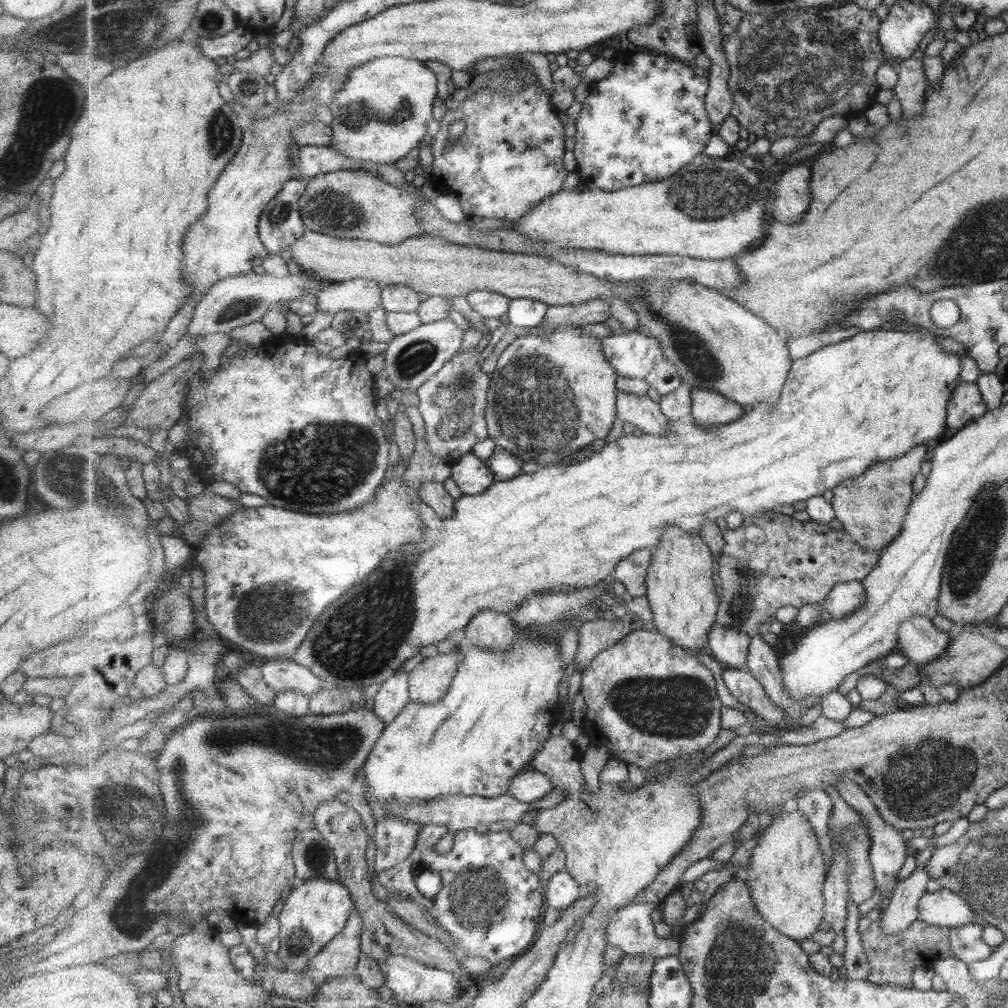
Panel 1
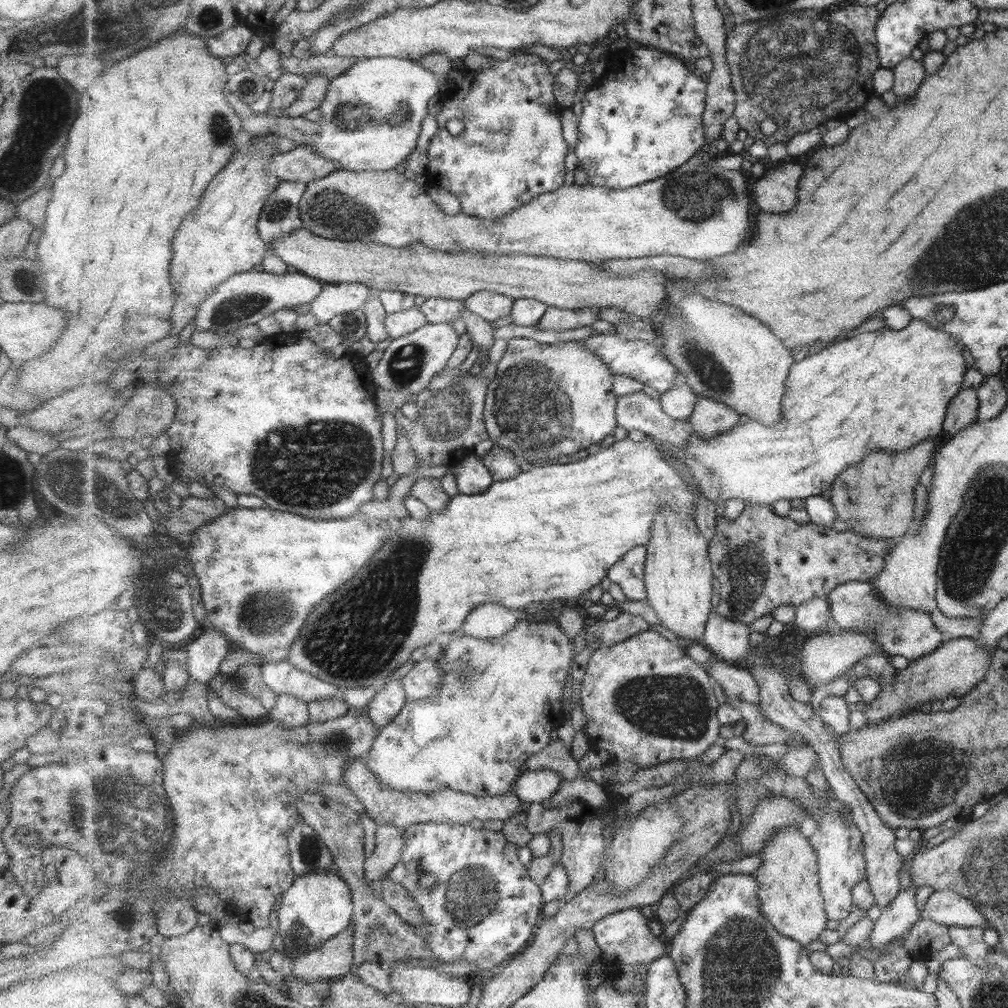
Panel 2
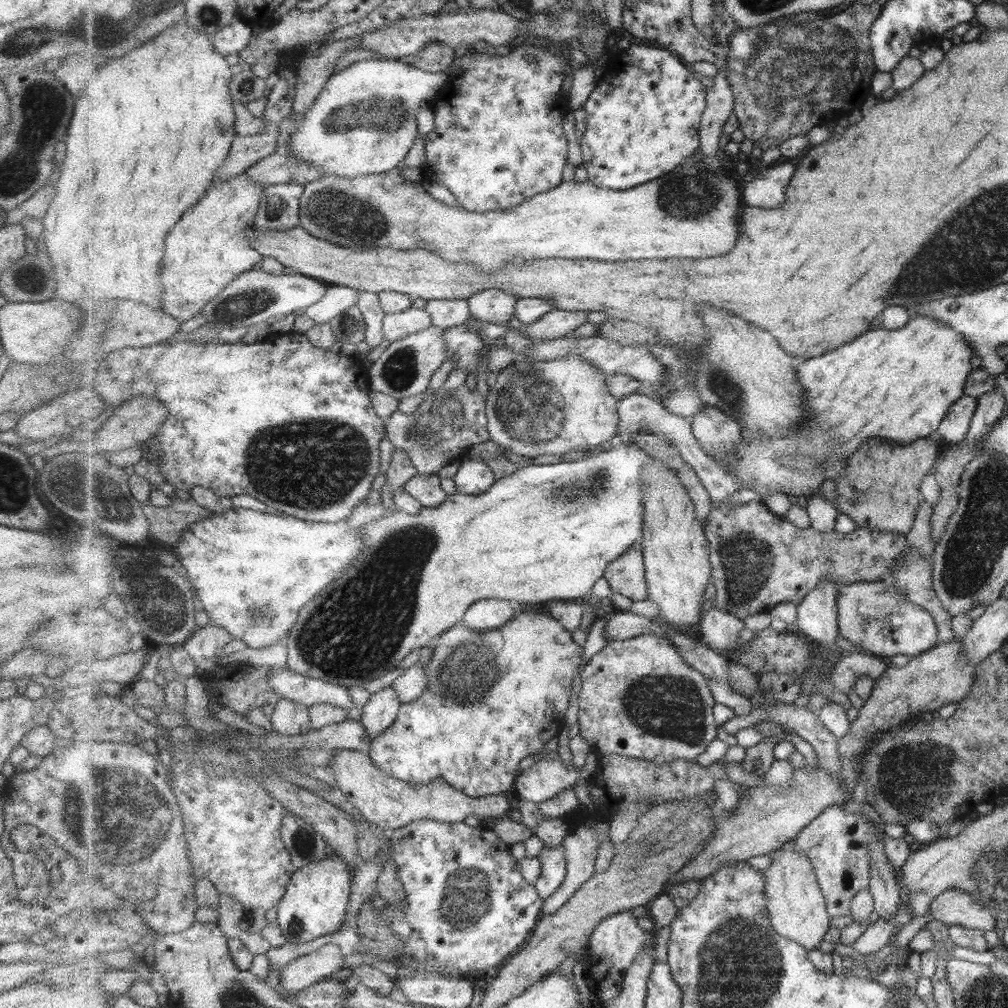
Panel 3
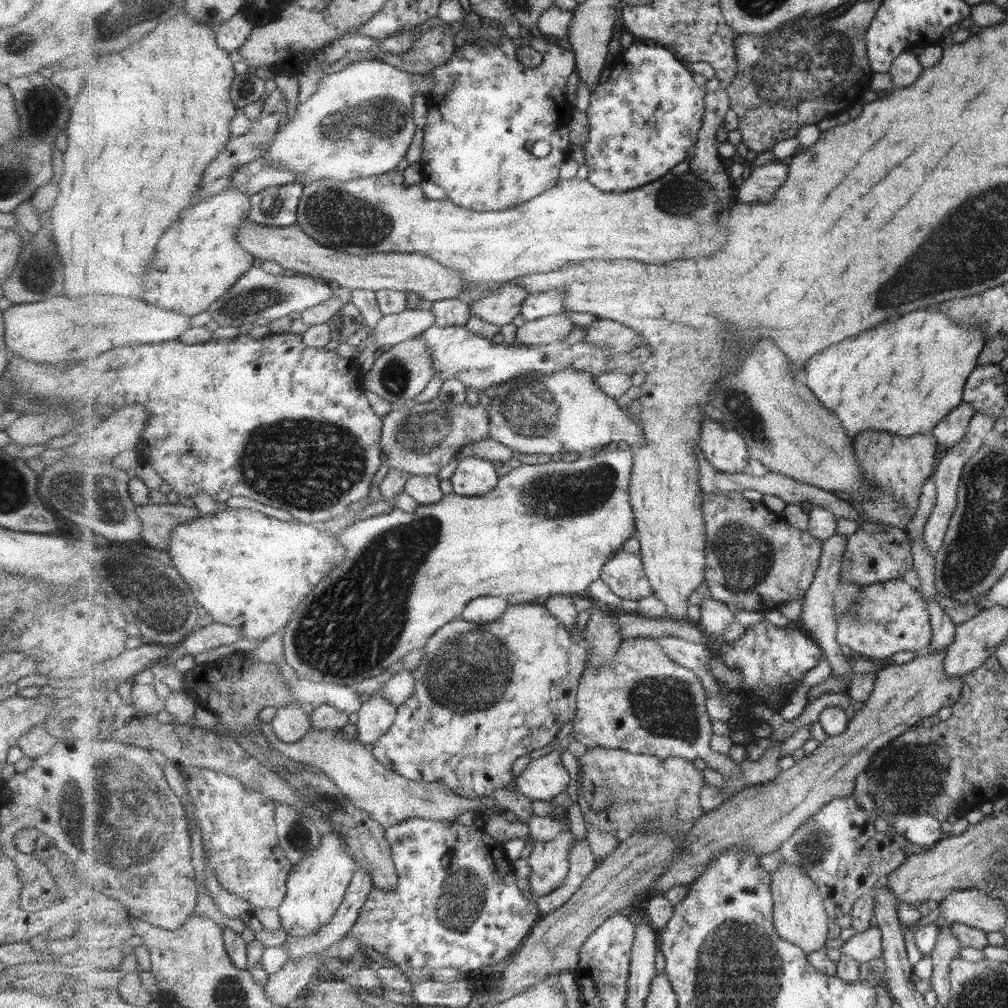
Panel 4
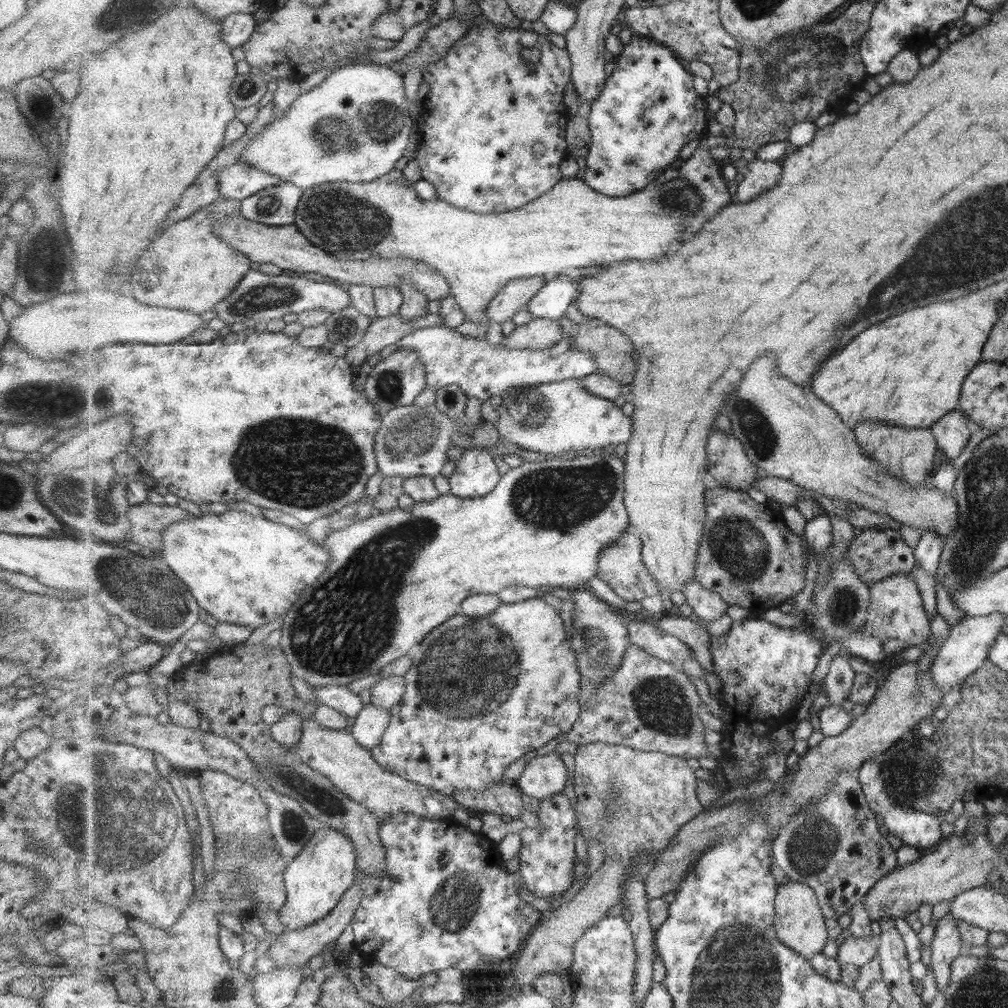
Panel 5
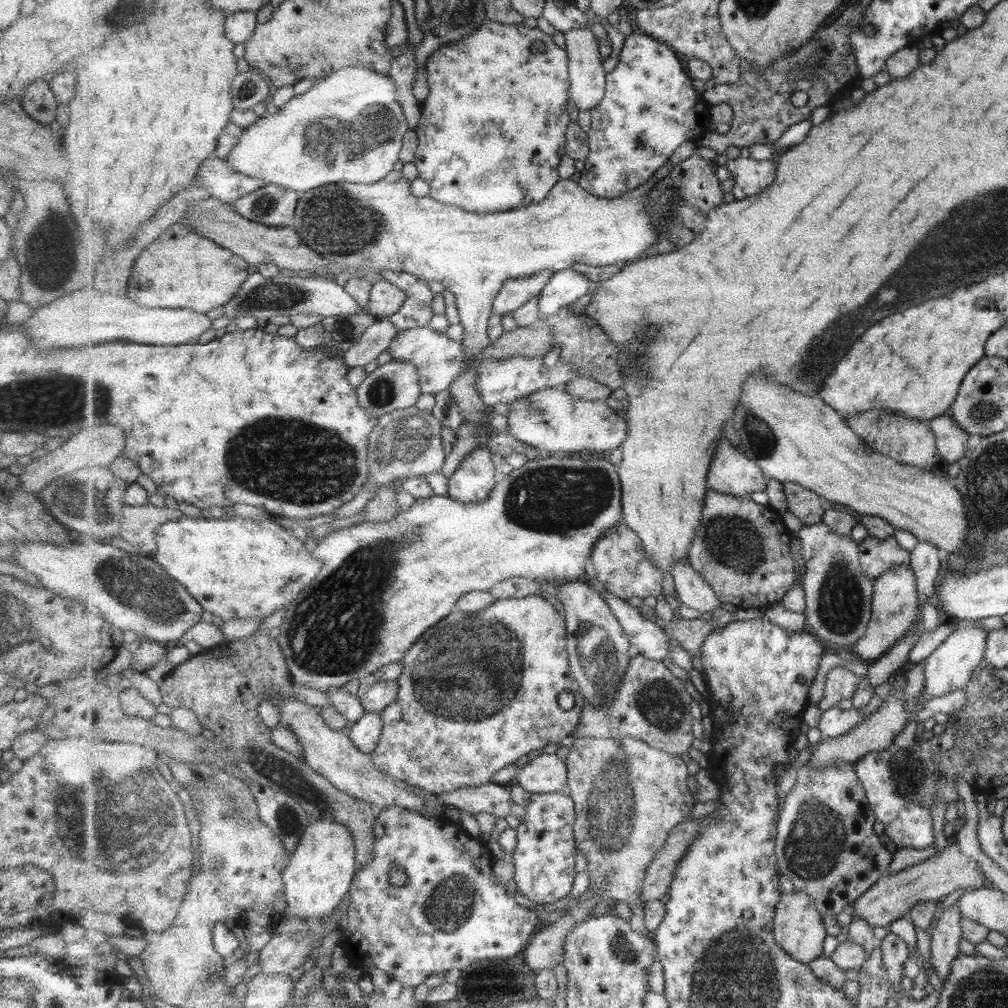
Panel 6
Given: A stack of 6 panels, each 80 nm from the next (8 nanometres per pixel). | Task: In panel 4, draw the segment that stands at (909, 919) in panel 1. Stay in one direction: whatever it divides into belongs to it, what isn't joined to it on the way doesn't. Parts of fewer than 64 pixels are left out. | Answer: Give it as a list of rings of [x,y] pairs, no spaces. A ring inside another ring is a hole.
[[[869,927],[865,932],[859,932],[849,938],[842,946],[841,953],[851,956],[861,962],[869,962],[880,956],[881,935],[877,927]]]

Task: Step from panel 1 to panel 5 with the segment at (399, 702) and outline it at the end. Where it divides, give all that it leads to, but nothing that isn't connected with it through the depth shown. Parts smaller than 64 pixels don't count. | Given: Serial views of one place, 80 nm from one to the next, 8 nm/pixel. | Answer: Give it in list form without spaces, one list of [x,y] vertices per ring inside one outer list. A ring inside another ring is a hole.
[[[368,703],[352,720],[352,734],[357,742],[369,750],[379,746],[391,722],[389,708]]]

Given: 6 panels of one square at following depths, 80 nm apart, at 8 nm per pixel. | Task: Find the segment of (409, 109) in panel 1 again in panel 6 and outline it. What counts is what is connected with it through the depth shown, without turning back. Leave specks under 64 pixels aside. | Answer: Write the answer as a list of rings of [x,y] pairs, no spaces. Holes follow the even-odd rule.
[[[353,66],[319,79],[305,94],[293,97],[278,110],[271,110],[264,117],[259,117],[253,126],[245,129],[226,161],[241,174],[262,178],[269,185],[278,184],[301,194],[331,183],[375,184],[382,181],[400,162],[403,142],[410,131],[391,74],[383,75]]]

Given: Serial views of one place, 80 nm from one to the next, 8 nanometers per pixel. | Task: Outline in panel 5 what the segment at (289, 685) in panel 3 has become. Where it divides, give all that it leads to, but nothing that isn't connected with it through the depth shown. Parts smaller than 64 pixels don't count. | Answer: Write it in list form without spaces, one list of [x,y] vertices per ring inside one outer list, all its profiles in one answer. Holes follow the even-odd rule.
[[[343,686],[315,687],[312,688],[312,692],[315,693],[317,700],[315,704],[325,703],[335,707],[350,720],[354,720],[364,707],[361,698]]]

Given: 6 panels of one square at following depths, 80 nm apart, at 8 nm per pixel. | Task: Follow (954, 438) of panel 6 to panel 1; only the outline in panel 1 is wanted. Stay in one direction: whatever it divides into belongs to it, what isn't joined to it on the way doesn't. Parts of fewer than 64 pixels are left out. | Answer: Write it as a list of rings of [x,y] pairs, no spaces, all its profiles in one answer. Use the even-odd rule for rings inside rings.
[[[958,381],[950,392],[945,410],[944,423],[947,428],[958,430],[969,421],[979,418],[986,408],[974,382]]]

